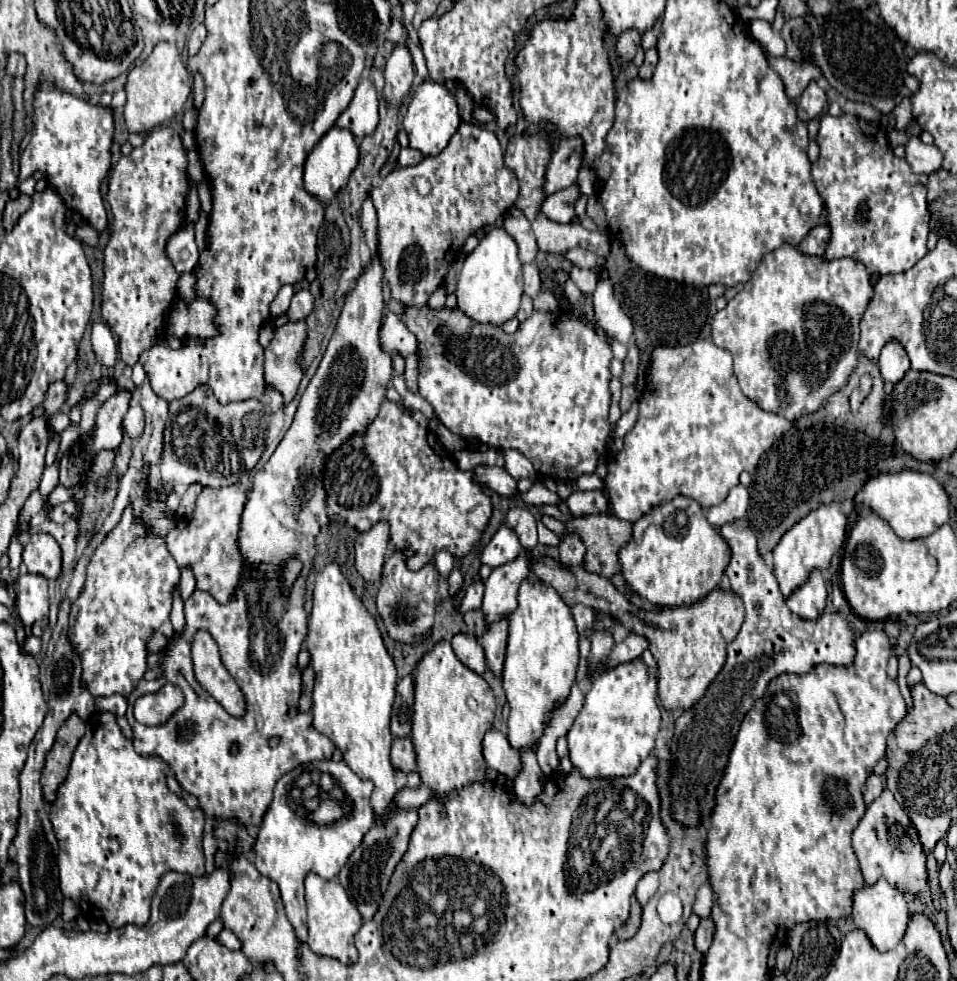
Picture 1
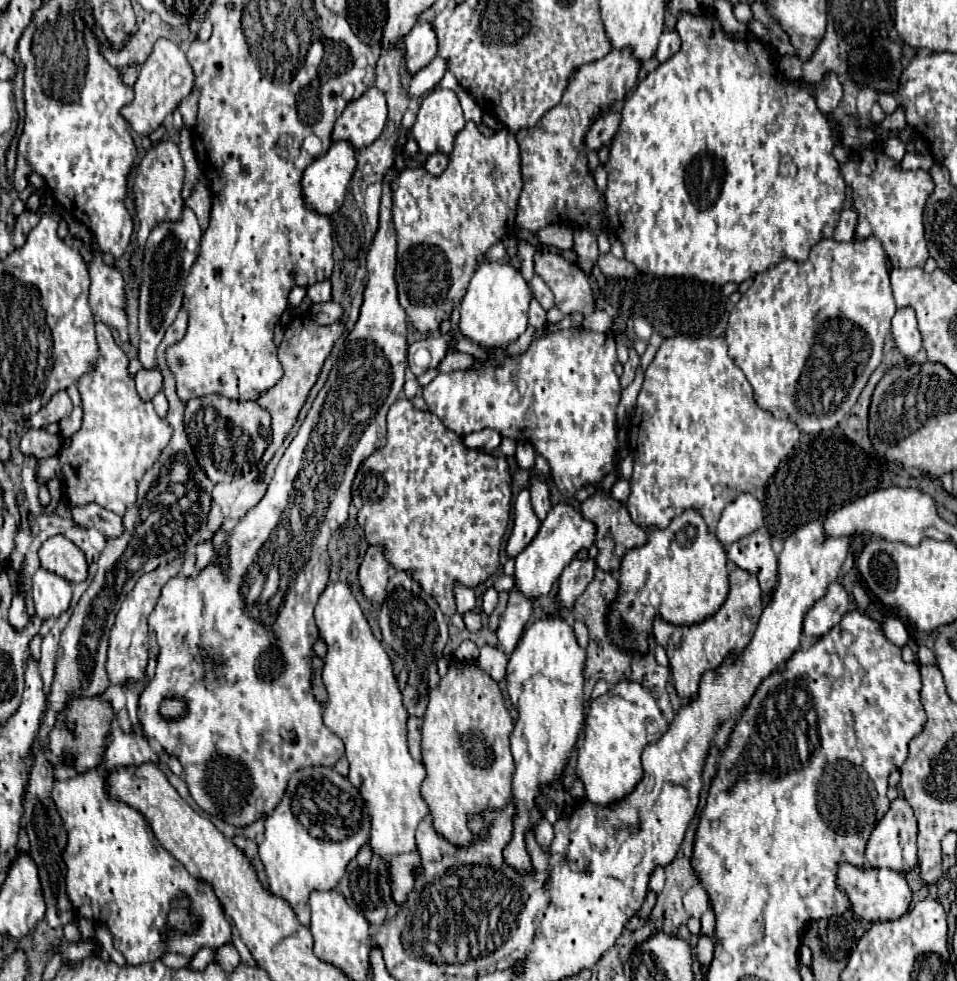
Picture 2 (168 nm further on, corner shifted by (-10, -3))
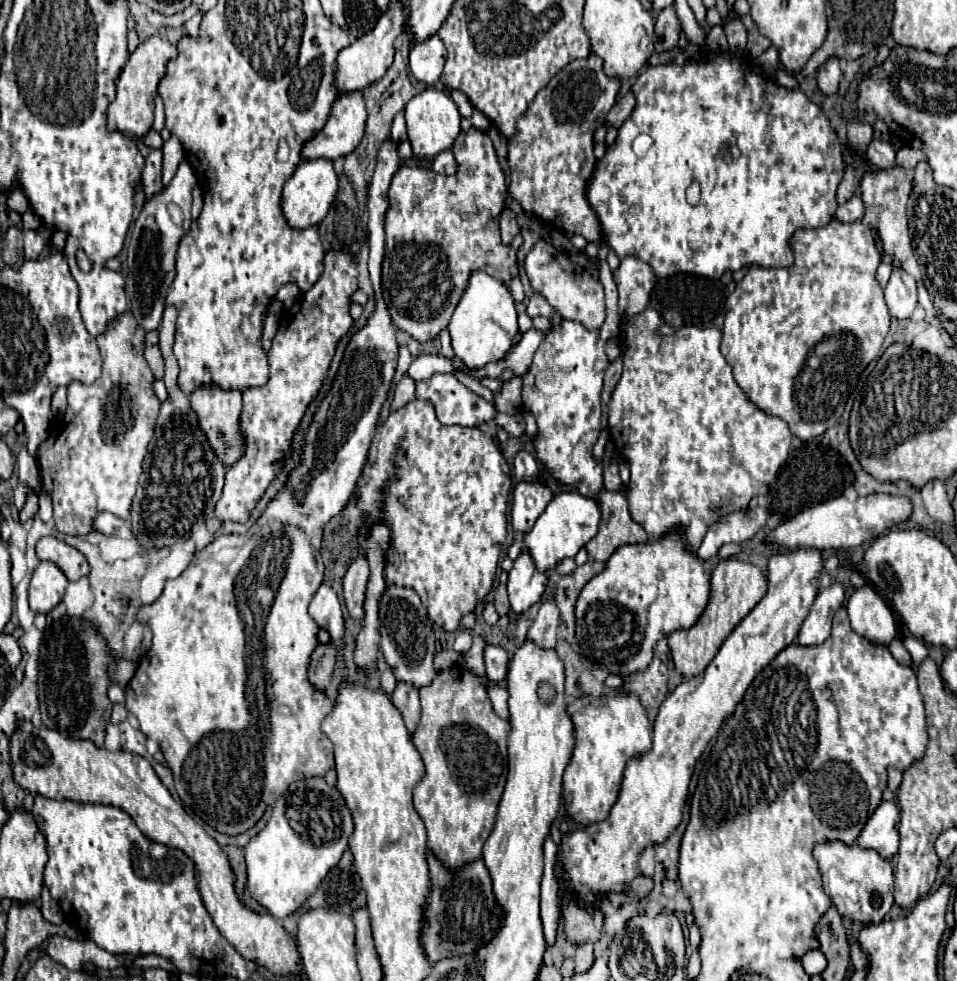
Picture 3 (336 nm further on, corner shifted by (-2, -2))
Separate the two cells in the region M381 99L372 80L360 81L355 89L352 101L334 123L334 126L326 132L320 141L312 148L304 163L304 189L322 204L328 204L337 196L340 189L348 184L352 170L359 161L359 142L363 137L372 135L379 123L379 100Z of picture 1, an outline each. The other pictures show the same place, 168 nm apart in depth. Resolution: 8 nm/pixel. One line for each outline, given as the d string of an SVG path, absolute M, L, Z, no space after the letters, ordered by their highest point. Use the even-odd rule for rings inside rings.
M372 80L360 81L352 101L334 123L341 129L348 129L357 142L372 135L379 123L379 100L381 99Z
M332 126L320 141L312 148L304 163L304 189L322 204L328 204L332 198L337 196L340 189L348 184L352 170L356 168L359 161L359 144L354 135L348 129Z

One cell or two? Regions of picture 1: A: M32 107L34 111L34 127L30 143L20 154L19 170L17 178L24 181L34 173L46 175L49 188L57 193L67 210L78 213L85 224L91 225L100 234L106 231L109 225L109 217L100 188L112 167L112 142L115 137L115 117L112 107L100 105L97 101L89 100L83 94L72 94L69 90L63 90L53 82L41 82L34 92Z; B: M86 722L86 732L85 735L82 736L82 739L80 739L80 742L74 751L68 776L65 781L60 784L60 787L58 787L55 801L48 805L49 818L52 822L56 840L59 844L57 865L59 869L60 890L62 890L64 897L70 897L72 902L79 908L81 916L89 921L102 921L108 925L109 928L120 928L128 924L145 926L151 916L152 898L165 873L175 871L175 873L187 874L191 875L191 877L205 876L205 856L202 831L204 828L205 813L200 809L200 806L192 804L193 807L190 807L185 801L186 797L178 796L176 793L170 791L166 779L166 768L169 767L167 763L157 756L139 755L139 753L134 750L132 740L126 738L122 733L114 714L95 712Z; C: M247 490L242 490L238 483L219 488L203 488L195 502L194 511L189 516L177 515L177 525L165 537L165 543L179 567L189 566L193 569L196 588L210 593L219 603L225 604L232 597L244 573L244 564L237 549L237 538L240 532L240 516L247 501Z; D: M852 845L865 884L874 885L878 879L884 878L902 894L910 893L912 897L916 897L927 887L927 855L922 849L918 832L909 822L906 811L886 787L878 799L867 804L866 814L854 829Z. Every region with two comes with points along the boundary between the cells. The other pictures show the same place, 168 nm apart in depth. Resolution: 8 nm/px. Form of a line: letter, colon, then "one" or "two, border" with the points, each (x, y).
A: one
B: one
C: one
D: one

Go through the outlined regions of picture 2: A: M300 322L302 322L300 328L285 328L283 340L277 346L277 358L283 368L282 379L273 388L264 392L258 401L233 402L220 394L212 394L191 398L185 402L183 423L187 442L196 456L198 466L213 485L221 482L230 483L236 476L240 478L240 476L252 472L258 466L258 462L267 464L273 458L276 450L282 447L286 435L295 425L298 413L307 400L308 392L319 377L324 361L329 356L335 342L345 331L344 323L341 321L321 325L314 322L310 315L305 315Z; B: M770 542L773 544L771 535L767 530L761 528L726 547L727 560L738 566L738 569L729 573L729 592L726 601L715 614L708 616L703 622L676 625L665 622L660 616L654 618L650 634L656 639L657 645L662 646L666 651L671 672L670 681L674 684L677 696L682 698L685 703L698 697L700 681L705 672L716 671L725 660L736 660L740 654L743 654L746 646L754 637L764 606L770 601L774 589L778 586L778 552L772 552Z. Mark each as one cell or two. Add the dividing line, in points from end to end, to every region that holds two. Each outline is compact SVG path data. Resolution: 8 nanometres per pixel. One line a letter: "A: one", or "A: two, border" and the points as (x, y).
A: two, border (256, 401), (270, 416), (270, 442), (260, 458), (262, 461)
B: two, border (738, 569), (741, 568), (748, 571), (757, 580), (761, 600), (764, 605)

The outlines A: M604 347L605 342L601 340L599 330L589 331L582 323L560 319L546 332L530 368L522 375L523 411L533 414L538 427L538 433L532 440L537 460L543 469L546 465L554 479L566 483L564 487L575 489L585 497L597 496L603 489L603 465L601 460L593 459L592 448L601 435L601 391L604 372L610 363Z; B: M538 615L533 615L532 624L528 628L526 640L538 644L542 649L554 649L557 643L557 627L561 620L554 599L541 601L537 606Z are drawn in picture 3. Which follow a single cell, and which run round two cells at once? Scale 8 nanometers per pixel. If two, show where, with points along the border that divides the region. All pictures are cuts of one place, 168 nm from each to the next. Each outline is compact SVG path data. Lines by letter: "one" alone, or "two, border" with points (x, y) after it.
A: one
B: one

